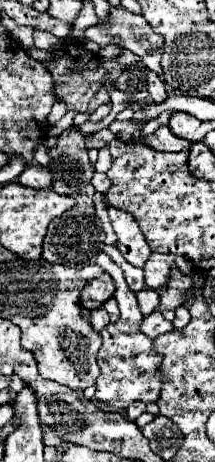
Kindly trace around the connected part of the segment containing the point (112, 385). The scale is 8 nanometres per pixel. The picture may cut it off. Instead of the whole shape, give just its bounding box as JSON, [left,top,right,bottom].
[96,252,168,410]

